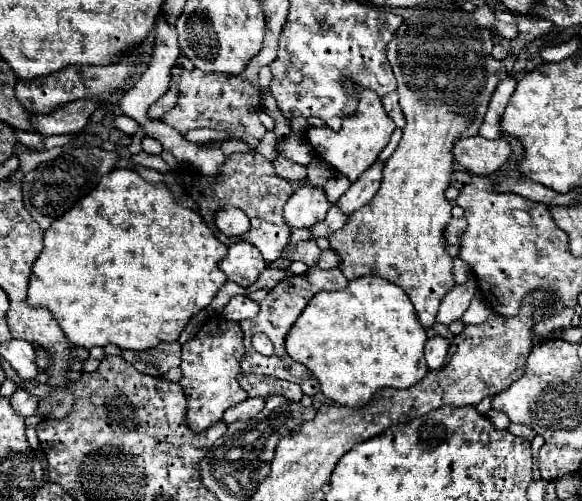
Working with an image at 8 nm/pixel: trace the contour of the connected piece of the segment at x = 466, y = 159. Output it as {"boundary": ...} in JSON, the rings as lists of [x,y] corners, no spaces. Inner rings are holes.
{"boundary":[[[476,135],[476,137],[460,139],[452,147],[454,161],[474,175],[490,175],[498,171],[508,161],[510,153],[512,147],[506,137],[490,141]]]}

